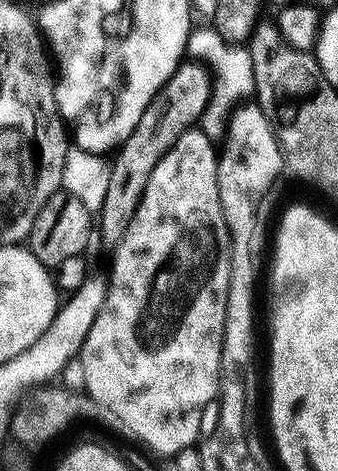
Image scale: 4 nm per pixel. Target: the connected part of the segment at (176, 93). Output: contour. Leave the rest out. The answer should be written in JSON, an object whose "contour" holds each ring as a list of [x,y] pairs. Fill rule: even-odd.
{"contour":[[[187,62],[179,65],[169,81],[155,95],[141,115],[133,133],[120,144],[118,151],[114,154],[110,164],[108,193],[97,217],[97,235],[99,231],[99,239],[107,251],[114,250],[124,236],[139,199],[143,196],[144,187],[148,184],[149,173],[156,167],[157,161],[176,143],[181,132],[188,130],[201,119],[207,106],[211,90],[208,70],[196,62],[193,62],[194,64]],[[120,189],[125,189],[125,194],[121,193]]]}

